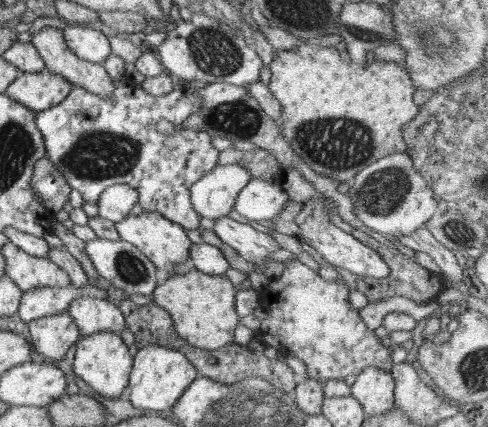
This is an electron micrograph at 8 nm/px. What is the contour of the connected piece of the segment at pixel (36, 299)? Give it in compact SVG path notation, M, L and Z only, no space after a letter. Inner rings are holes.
M96 286L84 287L33 287L23 291L16 317L28 323L35 319L56 315L69 309L70 302L77 297L92 297L106 300L108 292Z

